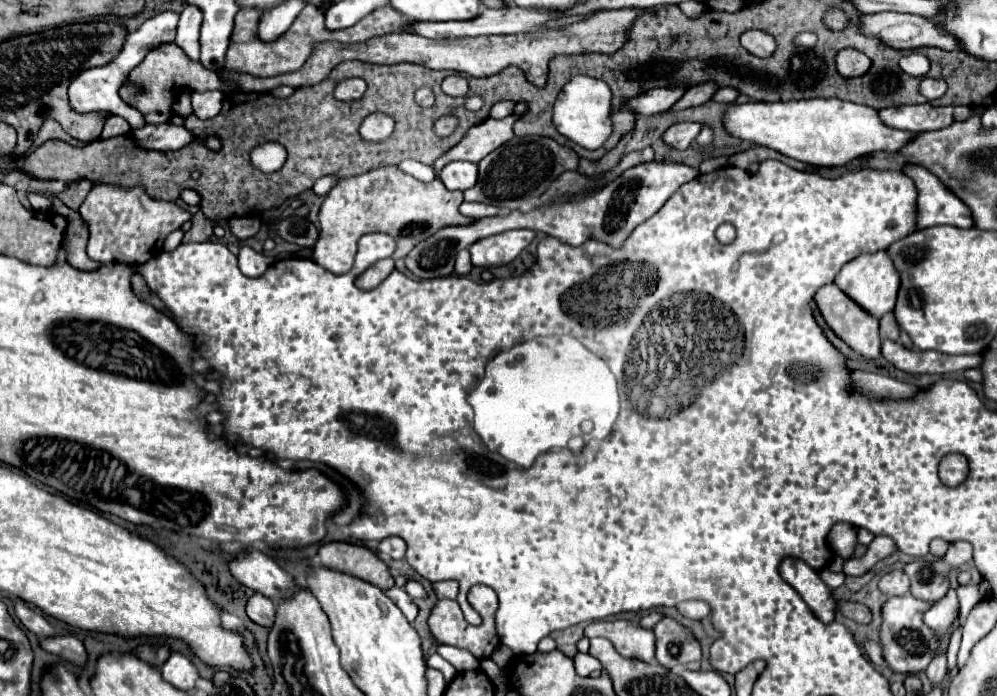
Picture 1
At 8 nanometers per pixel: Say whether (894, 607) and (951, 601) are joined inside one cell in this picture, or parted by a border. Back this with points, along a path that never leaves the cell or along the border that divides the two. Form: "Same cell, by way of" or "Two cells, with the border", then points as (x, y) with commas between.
Two cells, with the border (936, 601), (936, 604), (930, 610), (927, 610), (927, 613), (924, 615), (924, 621), (931, 630), (935, 631), (935, 634), (942, 643)

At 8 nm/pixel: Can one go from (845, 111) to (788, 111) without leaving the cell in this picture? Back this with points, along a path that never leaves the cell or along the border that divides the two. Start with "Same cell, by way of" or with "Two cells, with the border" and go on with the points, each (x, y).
Same cell, by way of (831, 113)

